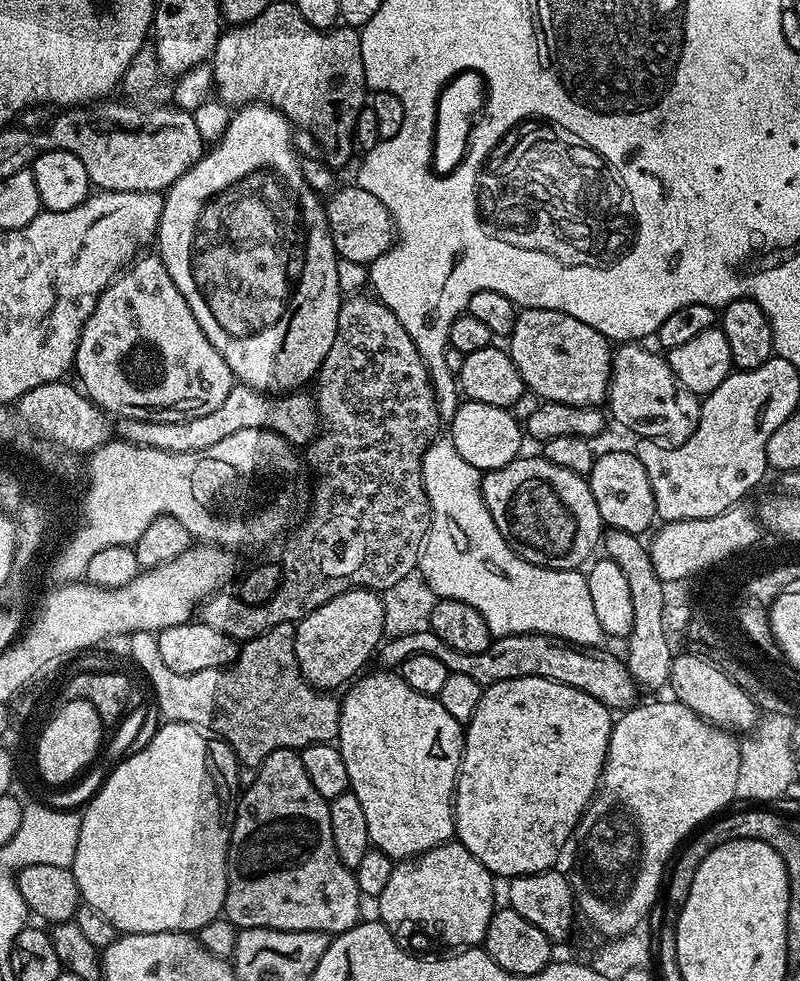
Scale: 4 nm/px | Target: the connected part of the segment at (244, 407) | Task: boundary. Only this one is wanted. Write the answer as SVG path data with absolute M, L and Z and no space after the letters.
M236 382L233 383L230 394L226 394L225 400L216 409L210 410L210 414L202 414L202 418L190 418L182 422L150 422L126 416L115 421L114 432L119 439L131 444L166 450L170 454L210 450L210 446L230 438L230 434L238 434L238 430L259 428L286 438L293 446L307 446L318 435L318 417L316 401L306 393L307 391L297 390L287 394L269 394Z

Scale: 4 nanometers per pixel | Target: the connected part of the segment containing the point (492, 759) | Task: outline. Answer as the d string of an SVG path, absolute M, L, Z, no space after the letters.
M527 676L487 685L481 691L478 710L474 710L474 714L464 728L464 753L460 756L460 773L456 775L454 793L454 815L456 818L454 836L458 843L466 846L466 850L470 850L470 854L474 854L474 858L478 858L478 862L482 862L482 866L486 866L486 870L496 878L525 876L555 869L557 867L556 859L562 854L565 855L568 842L572 839L572 832L576 829L581 814L588 807L588 803L592 801L592 796L600 784L600 775L604 772L613 723L613 713L605 704L569 684L559 684L546 678Z

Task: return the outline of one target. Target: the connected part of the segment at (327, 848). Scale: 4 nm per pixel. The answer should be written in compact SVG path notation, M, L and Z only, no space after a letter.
M283 748L274 750L263 762L262 766L255 769L253 778L243 789L244 793L240 796L240 805L237 803L234 808L232 818L232 837L228 843L228 889L224 899L223 915L231 924L241 928L273 928L274 930L294 930L295 932L326 932L329 934L339 934L350 930L361 919L360 887L356 881L356 873L353 869L347 868L338 858L338 850L334 850L334 834L330 834L330 810L329 801L314 790L310 778L306 774L306 769L302 767L302 758L299 751L294 748Z

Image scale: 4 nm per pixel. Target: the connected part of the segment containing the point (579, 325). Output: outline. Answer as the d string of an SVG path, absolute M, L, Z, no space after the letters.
M525 308L517 315L506 348L514 366L518 366L518 374L522 374L525 389L540 396L541 401L583 408L607 401L614 348L594 326L586 326L586 322L558 310Z

